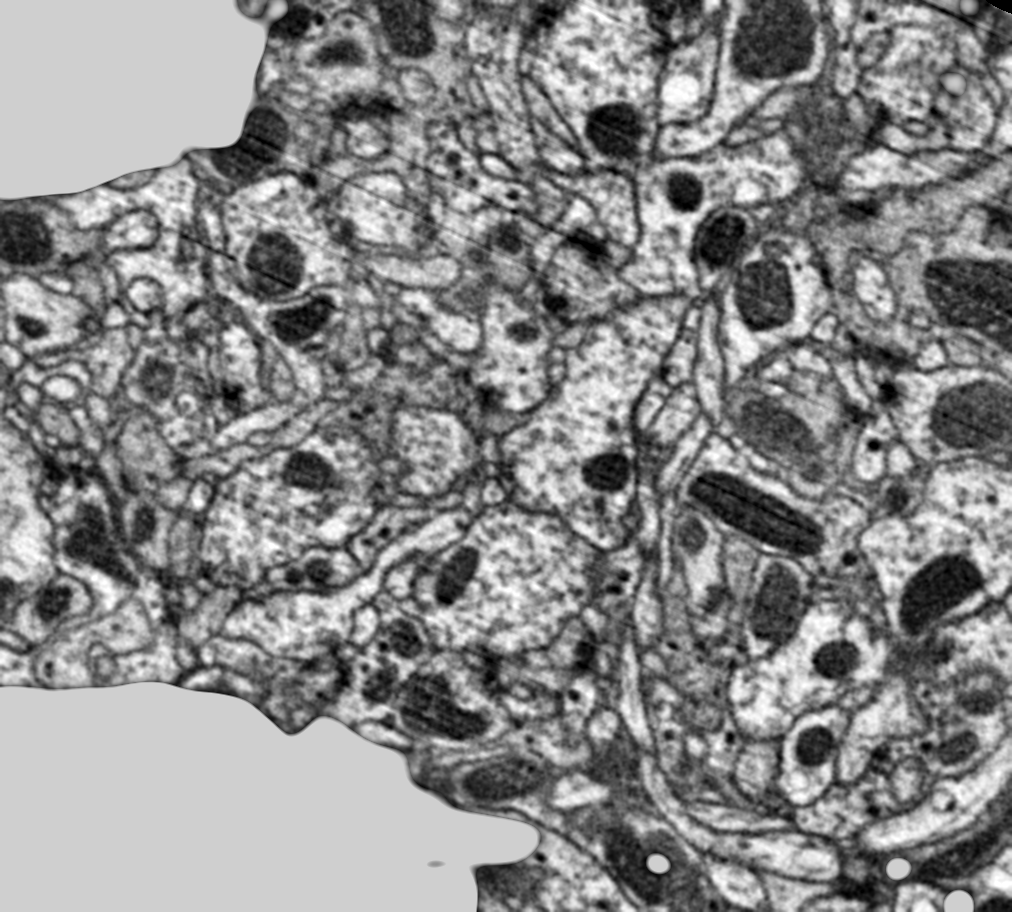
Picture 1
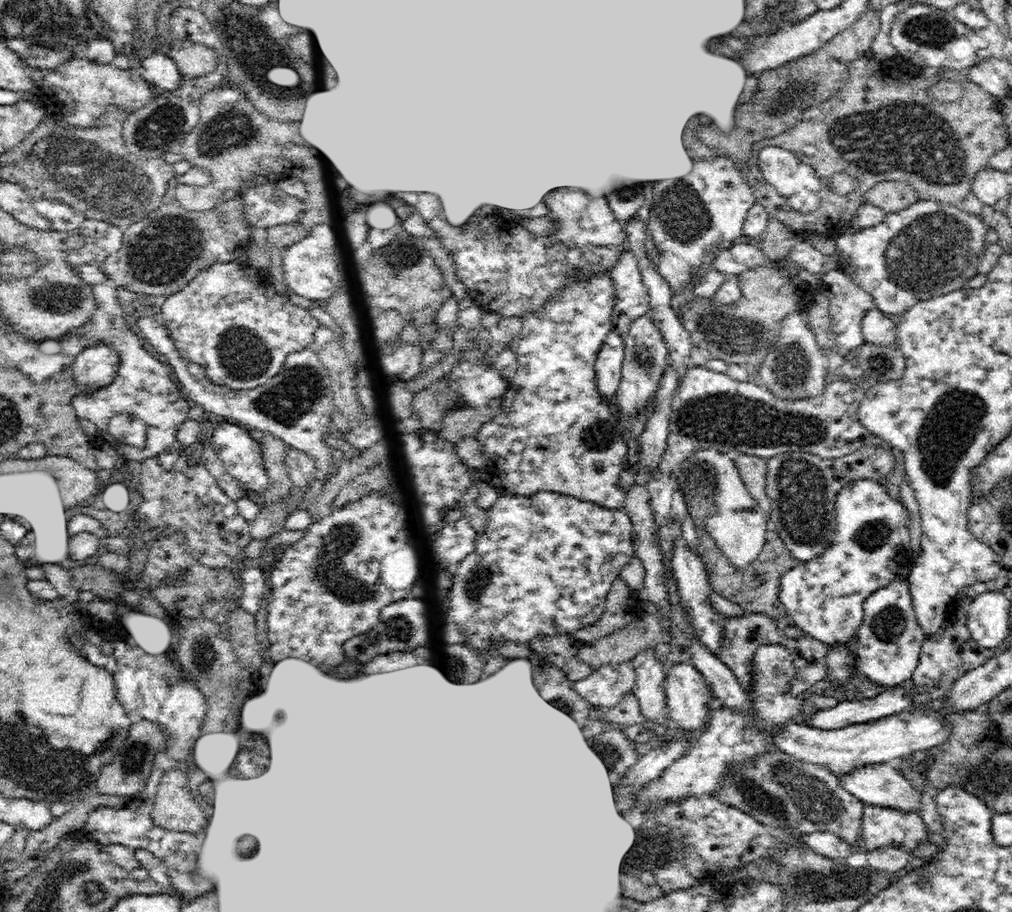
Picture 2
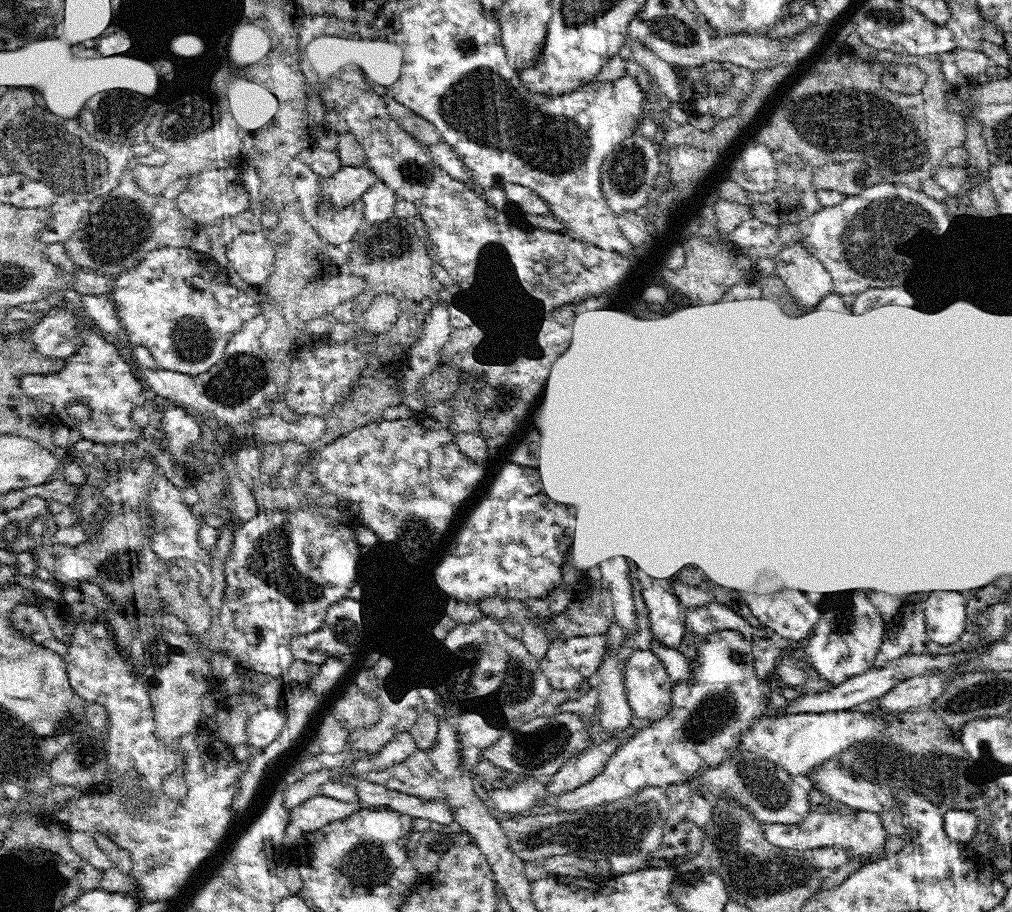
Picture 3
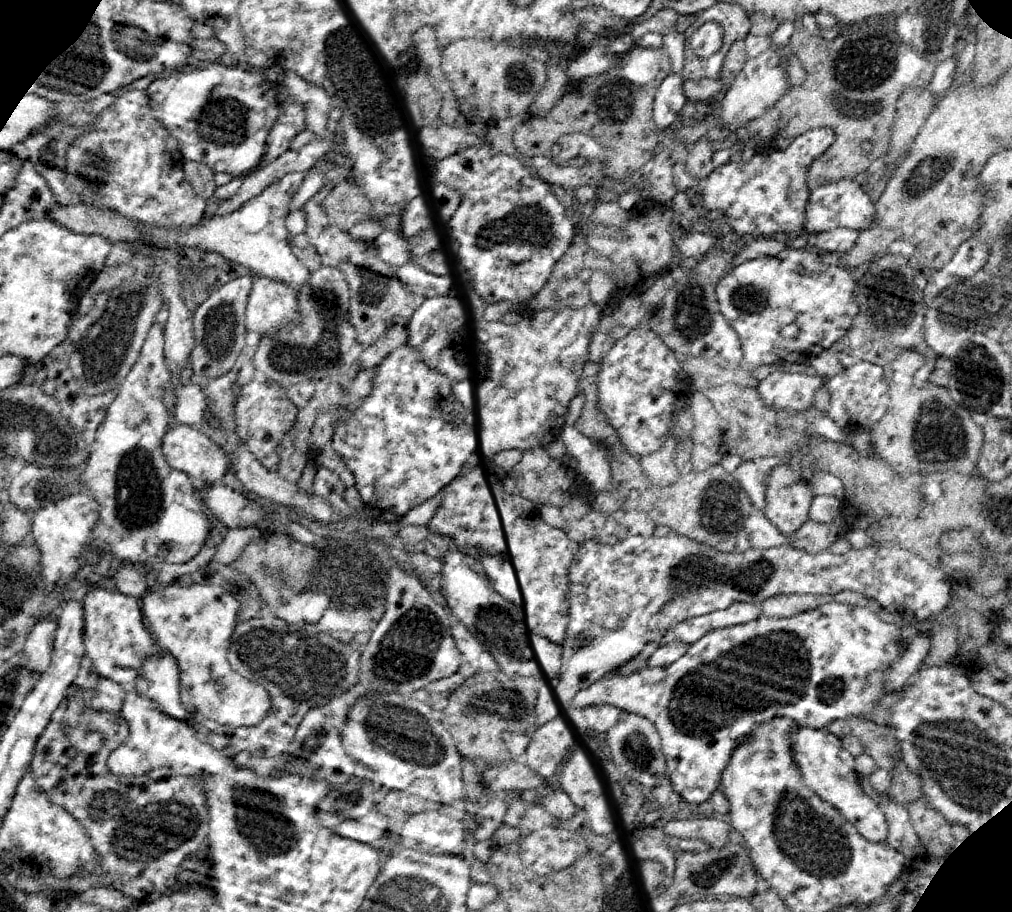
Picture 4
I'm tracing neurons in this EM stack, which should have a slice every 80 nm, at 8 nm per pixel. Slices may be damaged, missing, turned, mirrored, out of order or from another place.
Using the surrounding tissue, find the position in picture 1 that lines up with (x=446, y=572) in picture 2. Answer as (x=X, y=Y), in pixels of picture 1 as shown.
(x=438, y=550)

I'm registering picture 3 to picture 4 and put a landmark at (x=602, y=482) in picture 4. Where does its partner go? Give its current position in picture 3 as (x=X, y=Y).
(x=433, y=352)

